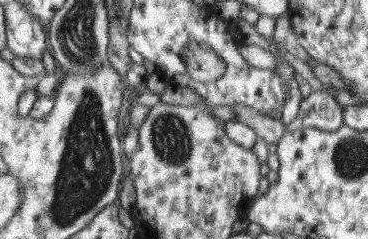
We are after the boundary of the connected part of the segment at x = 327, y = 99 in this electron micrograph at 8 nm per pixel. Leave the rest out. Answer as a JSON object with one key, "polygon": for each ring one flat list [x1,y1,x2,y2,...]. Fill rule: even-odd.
{"polygon":[[312,91,301,102,297,120,286,126,286,129,288,132,305,128,335,131,344,124,344,106,338,103,334,95,324,91]]}

